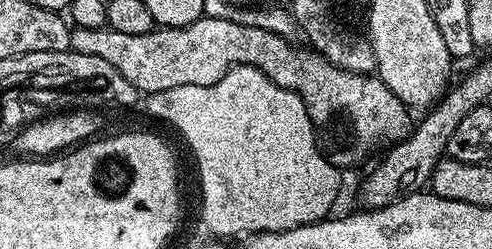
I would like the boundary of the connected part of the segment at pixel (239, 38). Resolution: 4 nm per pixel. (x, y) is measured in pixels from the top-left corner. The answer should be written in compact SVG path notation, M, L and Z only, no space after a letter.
M210 17L197 18L192 24L180 28L171 26L155 28L140 36L127 36L125 32L111 30L105 24L99 26L87 24L88 26L82 26L79 30L71 29L70 49L76 52L88 52L88 56L101 56L102 59L108 60L108 64L112 64L112 68L116 68L116 72L120 72L120 76L124 76L124 80L128 80L128 84L132 84L143 95L164 92L188 84L211 86L219 82L235 66L254 66L257 70L263 70L280 88L291 90L300 96L314 125L314 133L323 156L333 166L339 168L358 166L373 150L381 151L387 144L410 137L411 111L376 76L341 70L314 49L301 50L300 47L293 46L281 33L248 26L242 20L233 22L230 18Z

